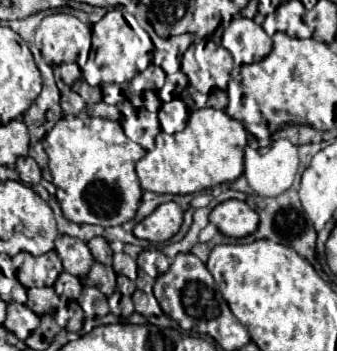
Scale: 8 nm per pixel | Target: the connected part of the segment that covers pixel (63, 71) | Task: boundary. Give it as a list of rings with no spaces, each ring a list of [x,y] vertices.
[[[69,63],[69,65],[54,67],[54,75],[55,79],[62,80],[66,85],[71,86],[81,77],[81,69],[77,67],[77,63]]]

